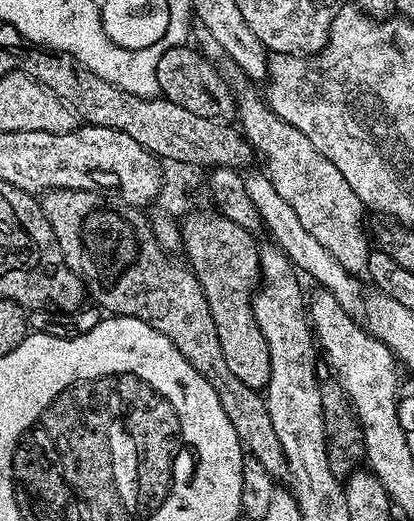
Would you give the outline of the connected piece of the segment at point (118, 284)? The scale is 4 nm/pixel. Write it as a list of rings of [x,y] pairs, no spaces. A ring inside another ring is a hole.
[[[50,190],[40,199],[40,204],[55,232],[63,260],[80,276],[86,295],[110,315],[138,318],[143,320],[143,324],[151,324],[155,332],[163,332],[163,336],[167,336],[167,340],[179,348],[191,368],[195,368],[195,372],[199,372],[199,376],[203,376],[203,380],[215,388],[215,396],[219,396],[219,404],[223,404],[223,412],[227,412],[227,420],[231,420],[231,428],[235,428],[246,455],[259,460],[274,480],[288,479],[287,456],[283,452],[283,444],[279,444],[279,436],[275,436],[264,397],[258,391],[247,388],[247,384],[243,384],[243,380],[239,380],[239,376],[227,368],[223,348],[219,348],[219,332],[215,332],[215,320],[211,320],[211,308],[207,308],[202,286],[188,267],[177,264],[174,257],[158,246],[148,217],[145,218],[138,207],[128,206],[116,197],[96,190]]]

